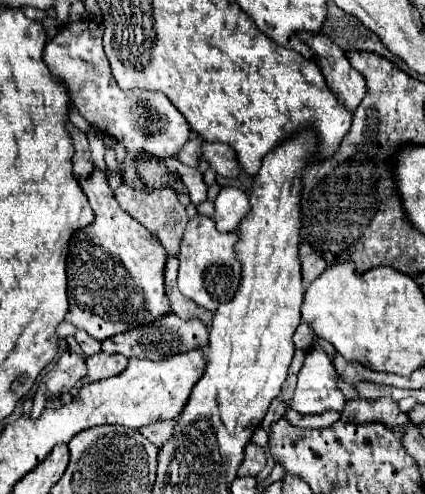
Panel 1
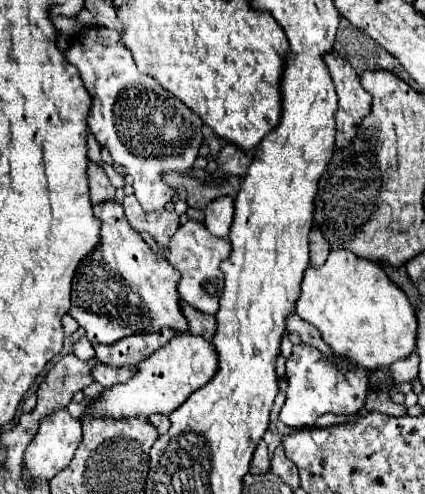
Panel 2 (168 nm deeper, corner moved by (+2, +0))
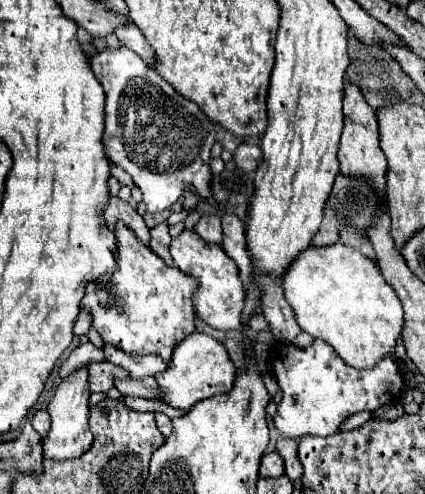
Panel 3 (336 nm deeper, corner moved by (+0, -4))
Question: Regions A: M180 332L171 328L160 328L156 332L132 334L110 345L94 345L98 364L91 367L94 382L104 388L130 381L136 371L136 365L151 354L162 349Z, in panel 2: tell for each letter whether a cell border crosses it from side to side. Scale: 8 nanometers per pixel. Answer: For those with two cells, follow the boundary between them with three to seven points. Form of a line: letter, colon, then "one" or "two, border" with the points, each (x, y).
A: two, border (99, 363), (117, 366), (135, 366)

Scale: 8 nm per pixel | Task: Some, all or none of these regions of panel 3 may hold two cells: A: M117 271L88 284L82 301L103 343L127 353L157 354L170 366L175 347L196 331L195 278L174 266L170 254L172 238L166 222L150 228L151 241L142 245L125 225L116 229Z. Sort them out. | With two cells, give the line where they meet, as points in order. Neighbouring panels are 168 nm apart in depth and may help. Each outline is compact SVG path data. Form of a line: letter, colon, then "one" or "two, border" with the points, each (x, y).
A: two, border (148, 245), (165, 263), (173, 266)

